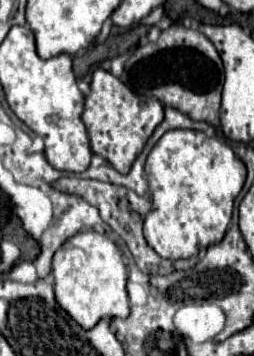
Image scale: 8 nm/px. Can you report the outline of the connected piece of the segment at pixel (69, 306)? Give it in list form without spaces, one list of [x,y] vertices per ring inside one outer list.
[[[80,231],[70,237],[52,259],[56,303],[82,327],[92,329],[104,317],[128,317],[130,301],[126,293],[126,265],[120,249],[102,233]]]

